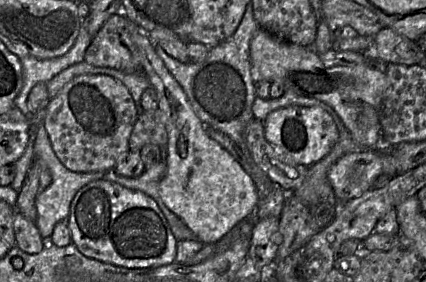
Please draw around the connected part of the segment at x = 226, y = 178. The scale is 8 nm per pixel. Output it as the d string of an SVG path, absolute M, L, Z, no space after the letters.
M138 25L133 42L140 53L141 71L158 95L158 109L168 133L167 172L160 182L164 204L179 216L203 244L215 244L233 227L257 211L259 195L253 179L238 161L206 132L186 93L156 54L157 43Z

